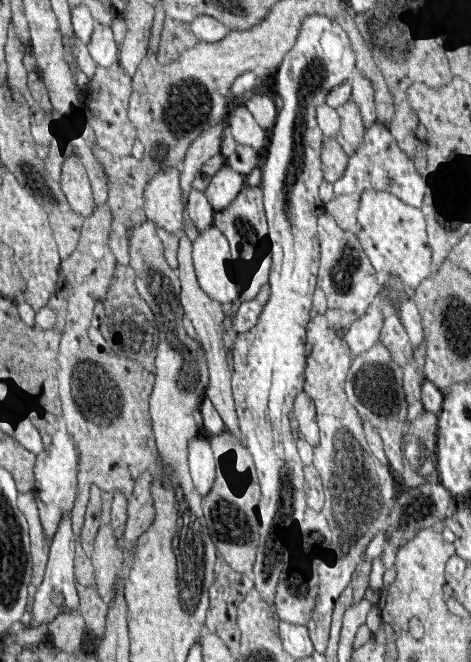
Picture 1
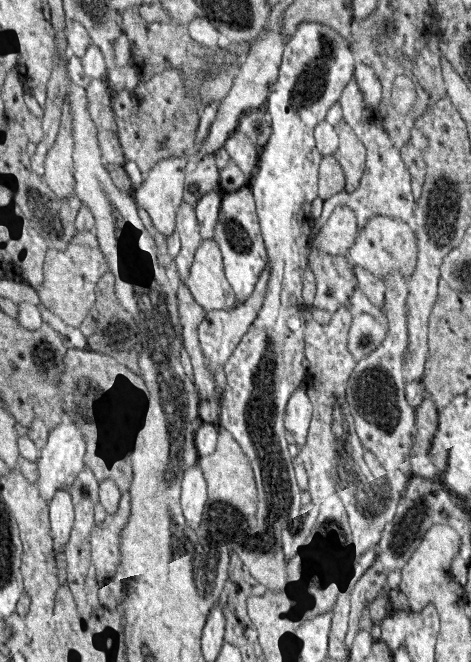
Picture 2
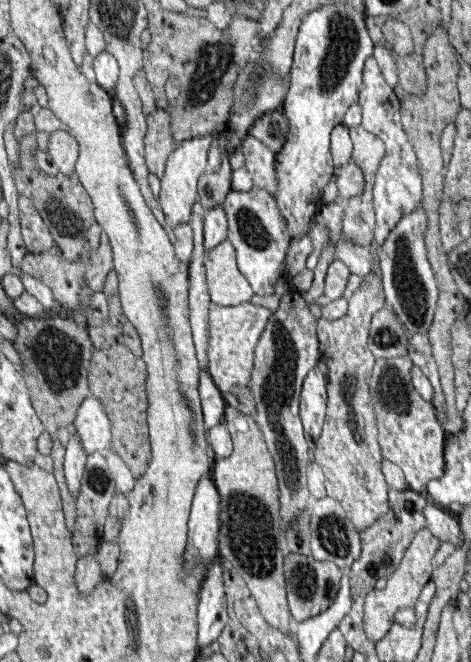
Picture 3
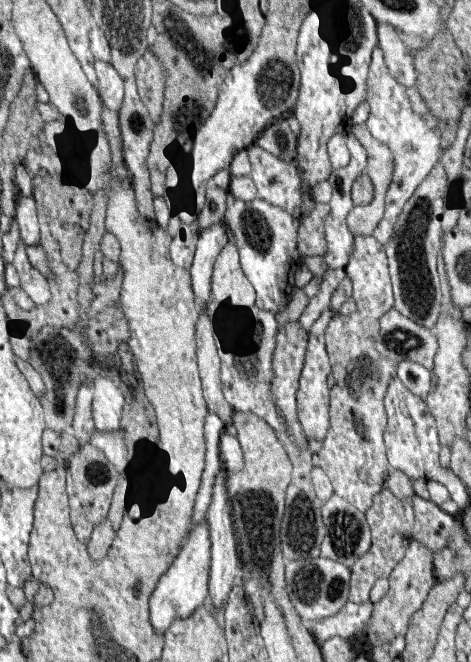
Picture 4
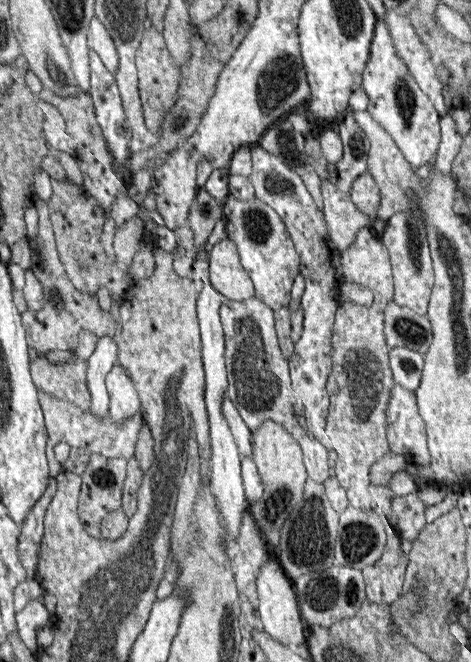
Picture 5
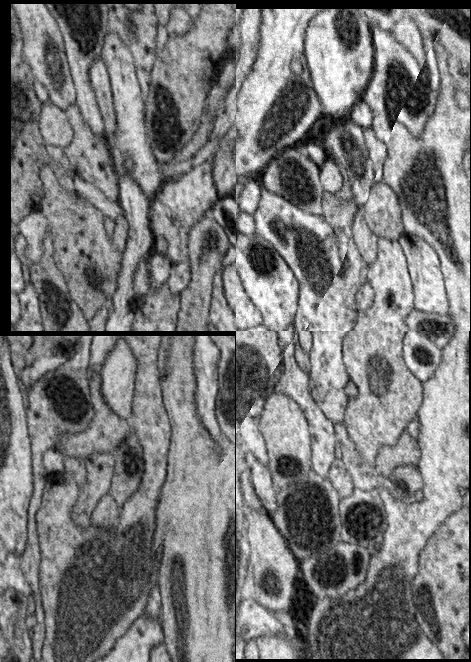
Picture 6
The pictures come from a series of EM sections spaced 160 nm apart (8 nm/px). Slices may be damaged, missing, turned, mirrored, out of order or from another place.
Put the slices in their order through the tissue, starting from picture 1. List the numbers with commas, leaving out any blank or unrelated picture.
1, 2, 3, 4, 5, 6

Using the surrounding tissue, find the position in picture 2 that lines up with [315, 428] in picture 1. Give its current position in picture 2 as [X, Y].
[304, 434]

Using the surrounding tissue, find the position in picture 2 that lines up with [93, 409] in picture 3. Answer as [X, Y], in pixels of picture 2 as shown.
[82, 415]

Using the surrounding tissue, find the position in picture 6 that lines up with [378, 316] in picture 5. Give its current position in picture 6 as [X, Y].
[389, 321]

